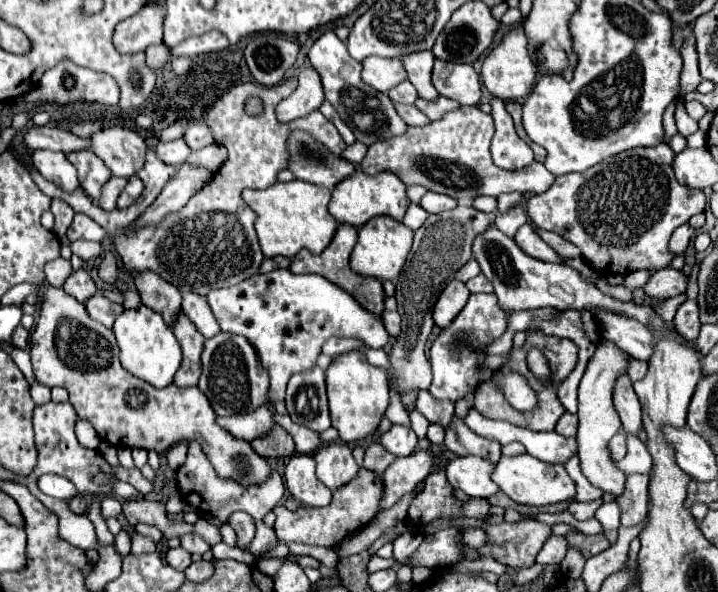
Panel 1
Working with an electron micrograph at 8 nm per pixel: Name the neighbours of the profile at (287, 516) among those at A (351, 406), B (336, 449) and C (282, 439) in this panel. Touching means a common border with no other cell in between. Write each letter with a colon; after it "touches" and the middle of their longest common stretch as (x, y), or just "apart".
A: apart
B: touches (348, 482)
C: apart

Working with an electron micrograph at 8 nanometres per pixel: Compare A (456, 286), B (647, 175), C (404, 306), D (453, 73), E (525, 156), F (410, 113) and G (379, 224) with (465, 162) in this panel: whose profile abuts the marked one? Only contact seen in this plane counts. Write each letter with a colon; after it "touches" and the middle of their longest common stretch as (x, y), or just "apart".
A: apart
B: touches (546, 190)
C: touches (464, 205)
D: touches (467, 105)
E: touches (491, 155)
F: touches (419, 125)
G: apart

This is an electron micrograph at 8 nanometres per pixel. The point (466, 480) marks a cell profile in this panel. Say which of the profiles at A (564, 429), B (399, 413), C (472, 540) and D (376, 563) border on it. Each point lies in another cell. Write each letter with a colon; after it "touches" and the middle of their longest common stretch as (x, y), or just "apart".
A: apart
B: apart
C: apart
D: apart

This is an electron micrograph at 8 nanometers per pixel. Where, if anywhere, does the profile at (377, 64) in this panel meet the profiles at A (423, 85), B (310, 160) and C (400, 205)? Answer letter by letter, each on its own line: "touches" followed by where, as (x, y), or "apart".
A: touches (403, 68)
B: apart
C: apart

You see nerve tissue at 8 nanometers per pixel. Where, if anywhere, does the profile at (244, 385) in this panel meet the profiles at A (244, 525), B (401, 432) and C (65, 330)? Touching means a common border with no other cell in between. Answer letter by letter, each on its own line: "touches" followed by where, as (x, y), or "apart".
A: apart
B: apart
C: touches (207, 400)

